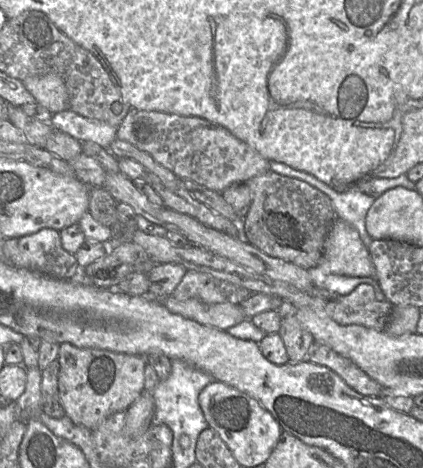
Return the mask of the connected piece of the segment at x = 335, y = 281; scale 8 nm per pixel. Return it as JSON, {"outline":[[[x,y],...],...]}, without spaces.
{"outline":[[[321,266],[308,269],[308,274],[313,284],[321,289],[338,295],[347,295],[360,284],[368,284],[373,287],[378,301],[386,300],[375,277],[352,277],[324,272]]]}

